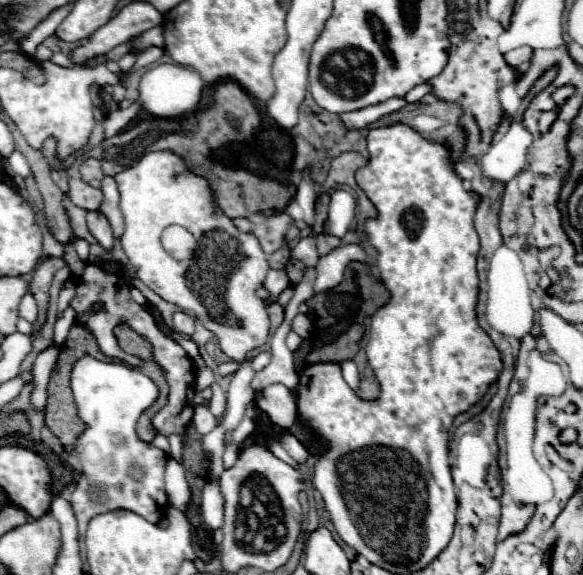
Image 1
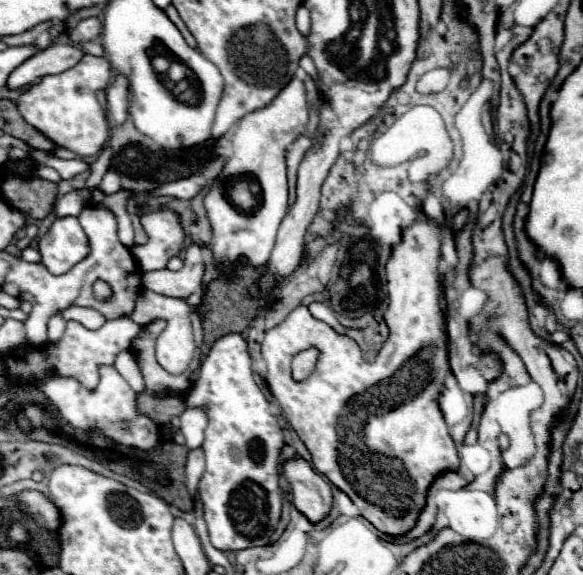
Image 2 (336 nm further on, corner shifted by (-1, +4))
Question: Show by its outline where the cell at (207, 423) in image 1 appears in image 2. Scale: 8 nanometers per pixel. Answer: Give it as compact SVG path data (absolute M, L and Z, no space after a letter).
M193 449L187 455L187 489L191 497L197 493L197 483L205 471L205 455L201 449Z

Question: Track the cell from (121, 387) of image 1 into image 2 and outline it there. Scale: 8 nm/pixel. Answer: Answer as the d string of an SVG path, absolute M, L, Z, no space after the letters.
M101 367L101 383L93 391L85 389L81 383L77 383L77 379L69 377L49 377L41 381L37 389L43 391L59 409L59 413L77 429L101 429L113 441L141 447L145 451L159 443L159 425L153 423L147 415L139 415L137 393L117 373L115 367Z

